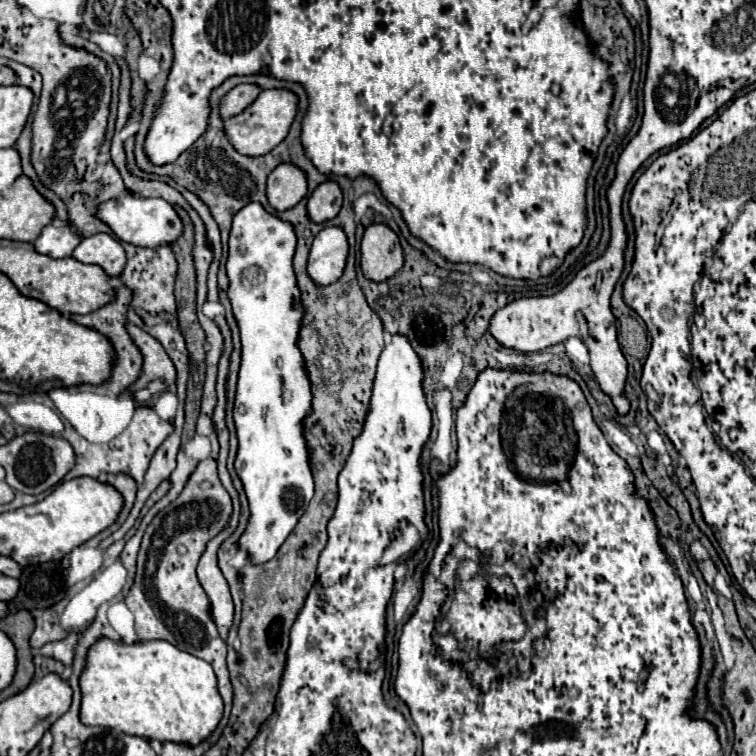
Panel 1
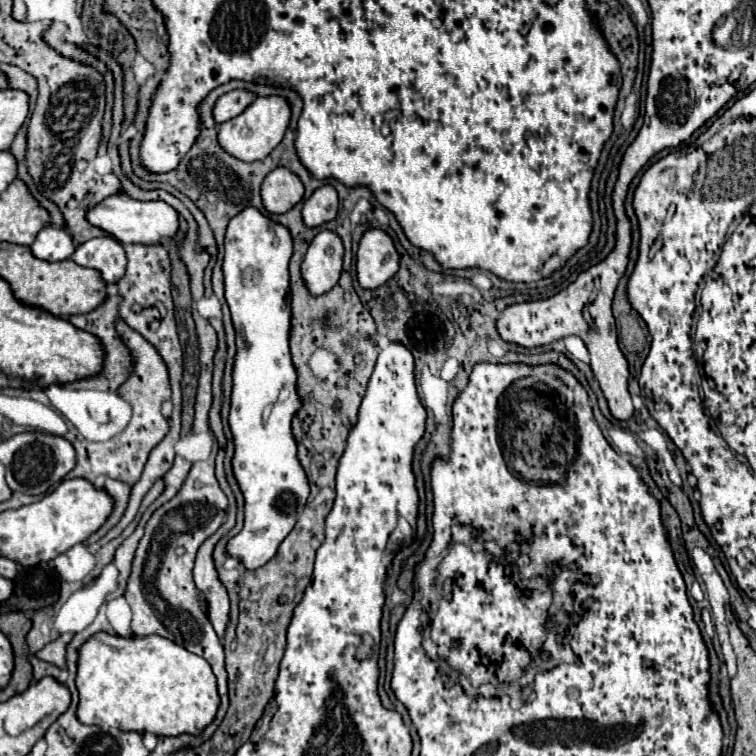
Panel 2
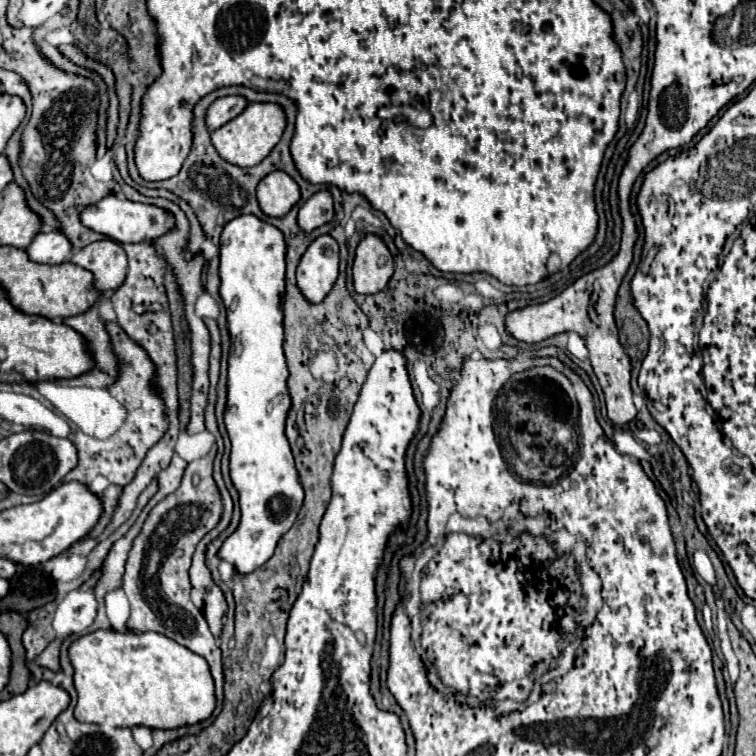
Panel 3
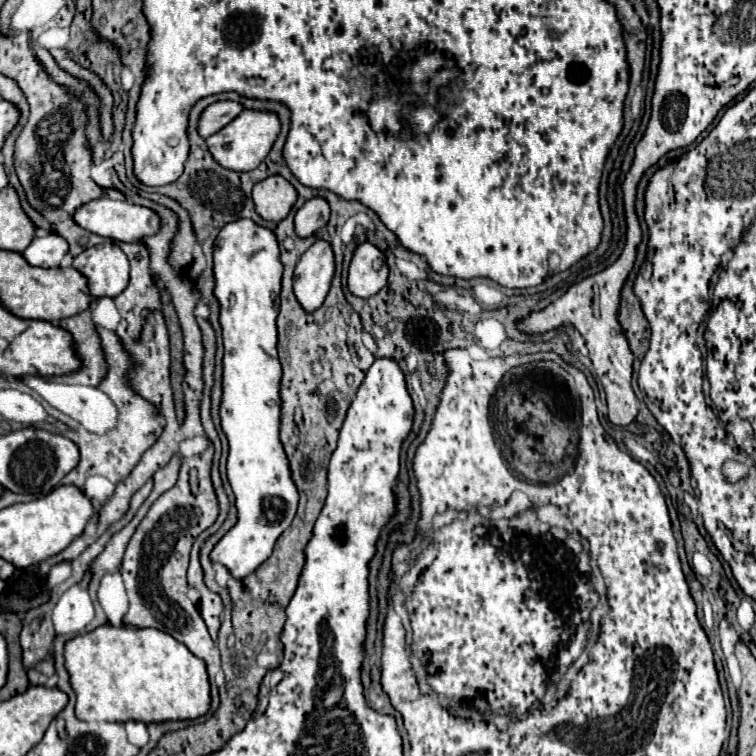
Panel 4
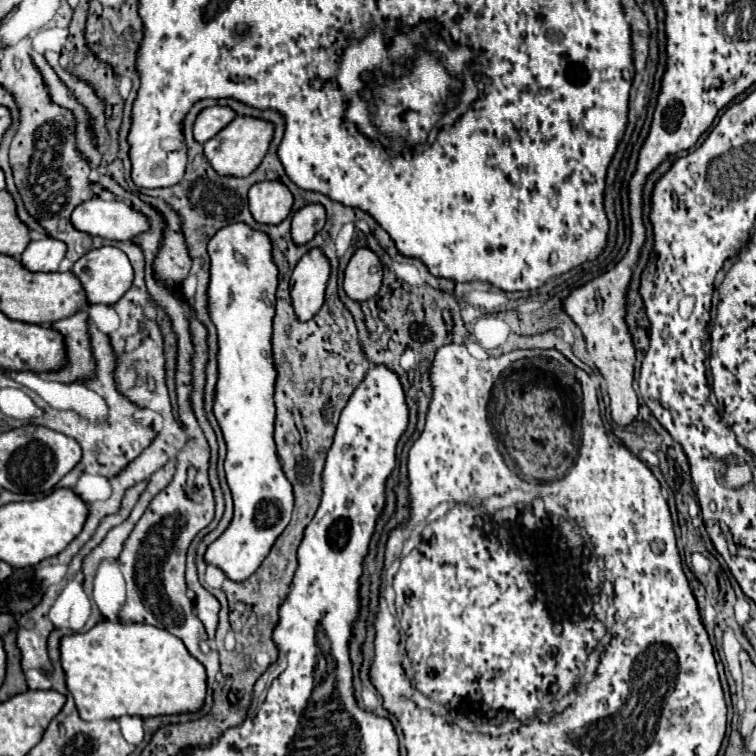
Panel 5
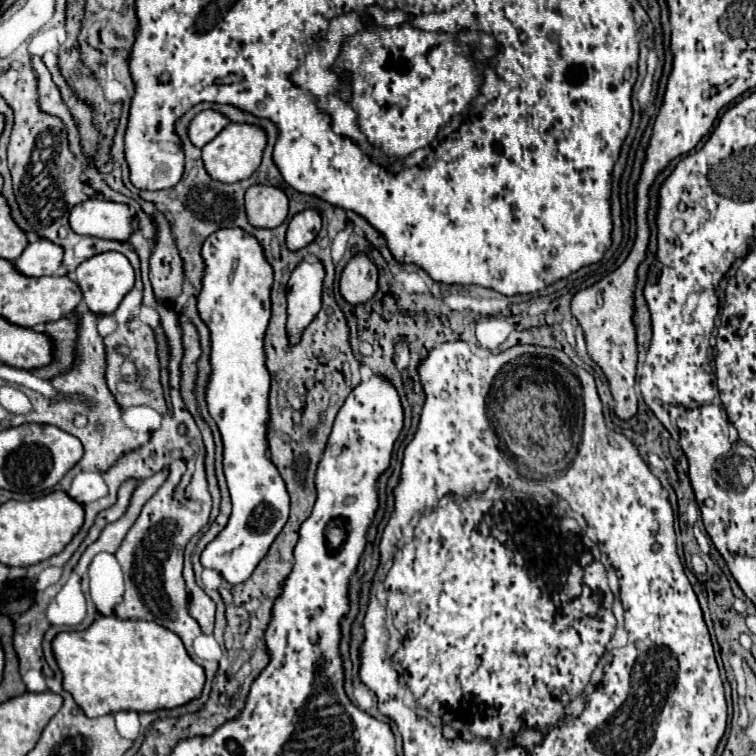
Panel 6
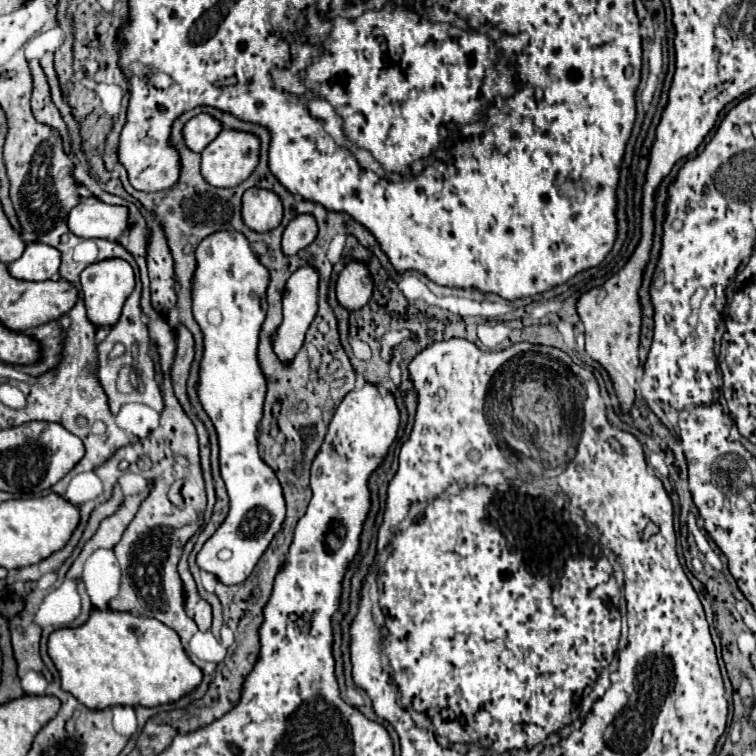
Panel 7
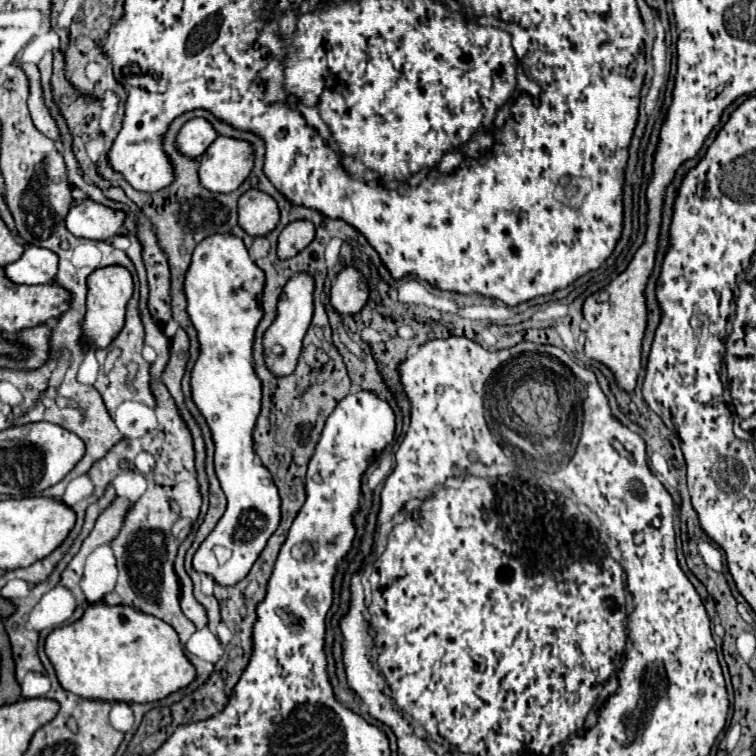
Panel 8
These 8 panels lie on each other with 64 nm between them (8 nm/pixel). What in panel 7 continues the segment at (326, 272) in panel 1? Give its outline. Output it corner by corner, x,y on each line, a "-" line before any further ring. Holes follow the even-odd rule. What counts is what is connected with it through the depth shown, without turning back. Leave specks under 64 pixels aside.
306,264
306,266
300,266
286,282
284,320
276,332
276,338
274,338
274,352
278,354
278,358
282,362
290,362
296,356
296,352
300,350
300,346
304,342
304,334
306,334
310,322
314,320
314,316
318,312
318,280
320,280
320,274
316,272
316,268

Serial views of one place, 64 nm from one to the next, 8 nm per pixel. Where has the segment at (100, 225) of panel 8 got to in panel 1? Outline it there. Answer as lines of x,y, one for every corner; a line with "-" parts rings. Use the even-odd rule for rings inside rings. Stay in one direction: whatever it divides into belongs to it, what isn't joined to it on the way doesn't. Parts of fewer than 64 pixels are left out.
124,194
120,198
100,204
96,216
102,222
106,222
122,242
130,242
142,248
156,248
162,244
172,244
184,232
184,224
180,216
172,208
172,204
168,204
164,198
144,198
138,194

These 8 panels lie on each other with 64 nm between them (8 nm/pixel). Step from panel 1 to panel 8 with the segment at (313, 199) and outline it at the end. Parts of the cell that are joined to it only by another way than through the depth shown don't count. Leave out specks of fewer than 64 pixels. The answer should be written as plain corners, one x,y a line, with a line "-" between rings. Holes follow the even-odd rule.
310,220
290,222
278,238
278,256
282,260
296,256
302,248
306,248
314,240
314,234
316,234
316,228

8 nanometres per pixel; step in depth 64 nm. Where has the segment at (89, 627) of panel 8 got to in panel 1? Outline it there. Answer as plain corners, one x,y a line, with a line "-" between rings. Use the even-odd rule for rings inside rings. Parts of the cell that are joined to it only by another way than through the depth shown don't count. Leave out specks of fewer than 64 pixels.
100,638
88,652
86,670
80,676
80,690
82,690
82,708
80,708
82,724
114,728
118,732
140,736
146,740
196,746
216,730
224,712
224,702
218,694
212,666
188,652
178,650
176,646
164,640
122,644
110,638

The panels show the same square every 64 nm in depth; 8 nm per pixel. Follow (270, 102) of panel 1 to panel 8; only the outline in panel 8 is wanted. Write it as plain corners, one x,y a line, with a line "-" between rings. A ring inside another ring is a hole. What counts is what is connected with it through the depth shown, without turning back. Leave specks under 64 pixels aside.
218,136
200,156
200,182
212,192
236,190
252,172
254,148
246,140

